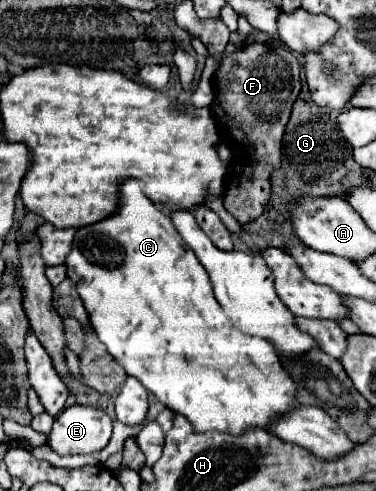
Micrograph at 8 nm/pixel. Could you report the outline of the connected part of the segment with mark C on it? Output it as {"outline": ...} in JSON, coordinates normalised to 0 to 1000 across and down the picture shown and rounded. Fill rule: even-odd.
{"outline":[[[322,365],[316,369],[316,418],[306,426],[306,434],[295,434],[290,442],[231,458],[231,462],[210,462],[189,515],[173,527],[173,544],[178,544],[178,564],[194,572],[194,580],[205,585],[205,597],[237,637],[237,654],[247,674],[258,678],[263,695],[279,699],[285,715],[301,723],[301,731],[338,756],[338,764],[354,764],[375,776],[375,784],[402,796],[434,825],[444,825],[449,833],[492,845],[513,874],[524,882],[540,878],[609,878],[609,882],[641,882],[662,870],[699,870],[710,874],[715,857],[726,849],[737,849],[742,841],[758,841],[758,833],[774,833],[779,825],[795,825],[779,804],[790,784],[774,776],[774,768],[753,756],[747,735],[726,711],[726,703],[694,686],[673,686],[657,678],[641,678],[636,670],[625,670],[609,650],[598,646],[598,637],[588,633],[588,621],[577,617],[561,576],[556,576],[556,560],[551,552],[535,544],[529,527],[513,519],[513,511],[492,499],[492,491],[481,487],[481,479],[471,475],[471,466],[460,462],[460,454],[449,450],[449,438],[439,438],[439,430],[428,430],[396,401],[380,397],[375,389],[375,373],[364,365]]]}

